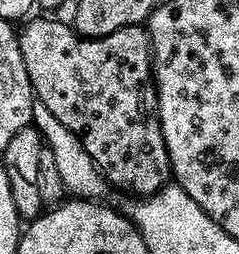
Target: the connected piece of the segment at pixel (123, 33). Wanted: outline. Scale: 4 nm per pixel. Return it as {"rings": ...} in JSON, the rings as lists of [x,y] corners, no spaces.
{"rings":[[[57,17],[41,18],[45,19],[30,18],[28,22],[24,24],[26,27],[23,29],[20,28],[17,36],[19,49],[23,53],[23,65],[27,69],[27,77],[33,86],[36,102],[47,105],[47,109],[51,109],[51,113],[55,113],[55,117],[60,123],[67,125],[67,129],[71,129],[77,134],[79,141],[83,145],[83,149],[87,149],[91,161],[95,161],[95,165],[100,169],[101,174],[105,176],[110,188],[118,187],[121,191],[130,191],[130,196],[133,197],[148,197],[160,191],[162,187],[170,182],[171,172],[169,169],[167,145],[163,141],[161,122],[159,121],[159,113],[157,112],[157,81],[153,78],[153,47],[149,44],[148,30],[141,25],[124,27],[110,35],[87,39],[78,35],[68,22],[60,23]]]}

